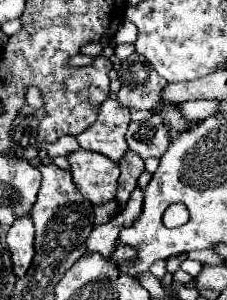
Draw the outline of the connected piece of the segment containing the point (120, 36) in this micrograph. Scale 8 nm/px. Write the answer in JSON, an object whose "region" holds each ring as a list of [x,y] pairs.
{"region":[[[123,21],[115,33],[117,43],[135,43],[137,41],[137,27],[131,21]]]}

